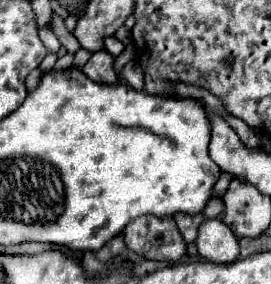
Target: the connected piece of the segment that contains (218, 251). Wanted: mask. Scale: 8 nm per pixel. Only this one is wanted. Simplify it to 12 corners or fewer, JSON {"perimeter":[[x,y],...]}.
{"perimeter":[[220,219],[202,223],[198,253],[210,263],[234,263],[238,239]]}

